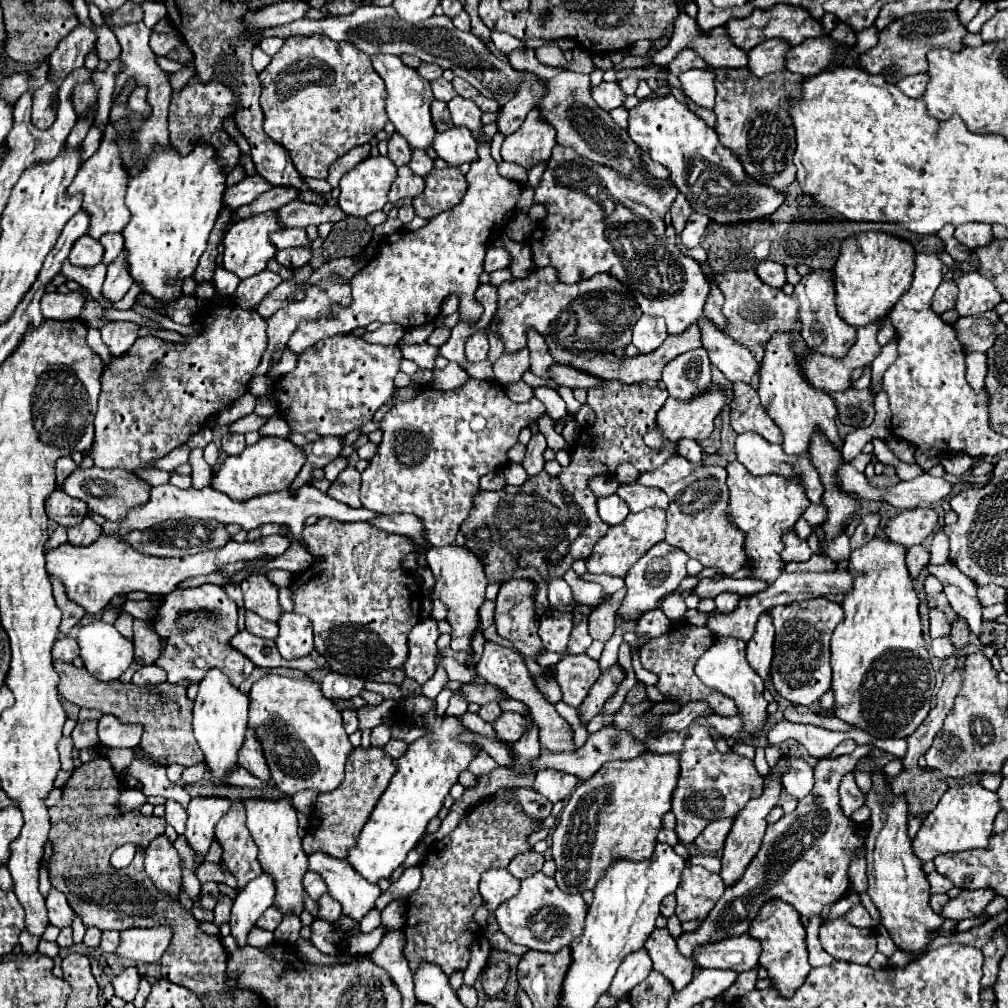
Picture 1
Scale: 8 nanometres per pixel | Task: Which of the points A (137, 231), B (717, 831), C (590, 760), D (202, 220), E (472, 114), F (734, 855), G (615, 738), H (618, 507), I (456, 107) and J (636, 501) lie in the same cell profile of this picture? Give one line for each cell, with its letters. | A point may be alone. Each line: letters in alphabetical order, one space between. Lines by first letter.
A D
B
C G
E I
F
H
J

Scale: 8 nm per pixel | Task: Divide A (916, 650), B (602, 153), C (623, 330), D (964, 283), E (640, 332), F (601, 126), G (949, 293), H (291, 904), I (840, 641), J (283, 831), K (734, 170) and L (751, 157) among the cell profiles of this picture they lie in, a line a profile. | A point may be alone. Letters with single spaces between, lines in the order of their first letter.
A I
B F
C
D
E
G
H J
K
L

